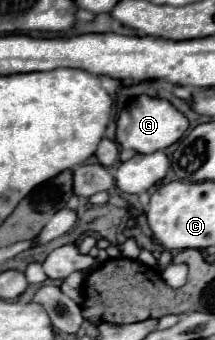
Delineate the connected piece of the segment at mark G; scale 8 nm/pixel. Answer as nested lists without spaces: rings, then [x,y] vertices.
[[[140,95],[130,103],[130,107],[126,107],[120,113],[116,141],[124,149],[134,149],[136,153],[154,153],[174,145],[184,135],[186,129],[188,119],[178,109],[174,109],[166,99],[150,99],[146,95]]]

